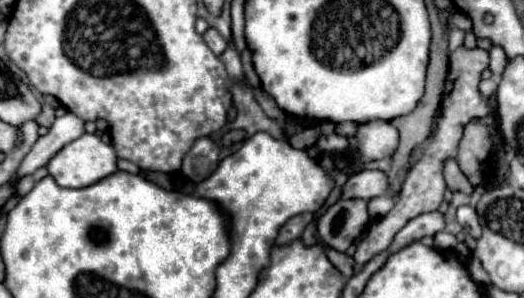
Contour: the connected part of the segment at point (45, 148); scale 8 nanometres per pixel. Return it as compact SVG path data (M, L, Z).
M66 113L62 117L56 117L50 131L44 137L40 137L34 143L32 151L24 157L24 161L18 169L18 177L34 173L36 169L44 167L48 163L48 159L52 159L52 155L56 155L64 145L68 145L70 141L74 141L86 133L84 125L86 123L74 113Z

